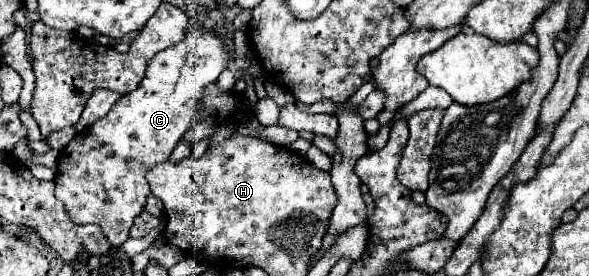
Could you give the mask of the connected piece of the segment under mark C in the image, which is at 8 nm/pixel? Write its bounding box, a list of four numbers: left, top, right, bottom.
[55,28,227,246]

